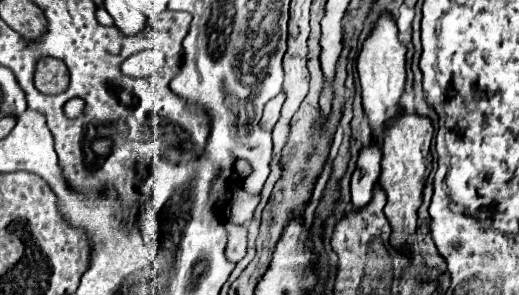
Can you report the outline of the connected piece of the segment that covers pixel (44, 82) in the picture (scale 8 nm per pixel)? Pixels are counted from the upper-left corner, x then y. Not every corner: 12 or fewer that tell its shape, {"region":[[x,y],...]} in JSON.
{"region":[[62,60],[36,62],[34,86],[42,94],[64,92],[70,84]]}

